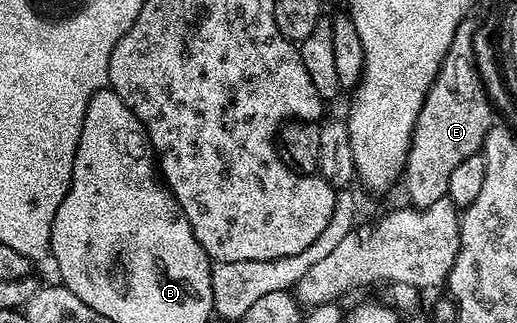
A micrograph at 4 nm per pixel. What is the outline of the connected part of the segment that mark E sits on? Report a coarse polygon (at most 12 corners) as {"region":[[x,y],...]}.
{"region":[[465,20],[416,121],[402,186],[413,207],[448,197],[483,151],[494,107]]}

